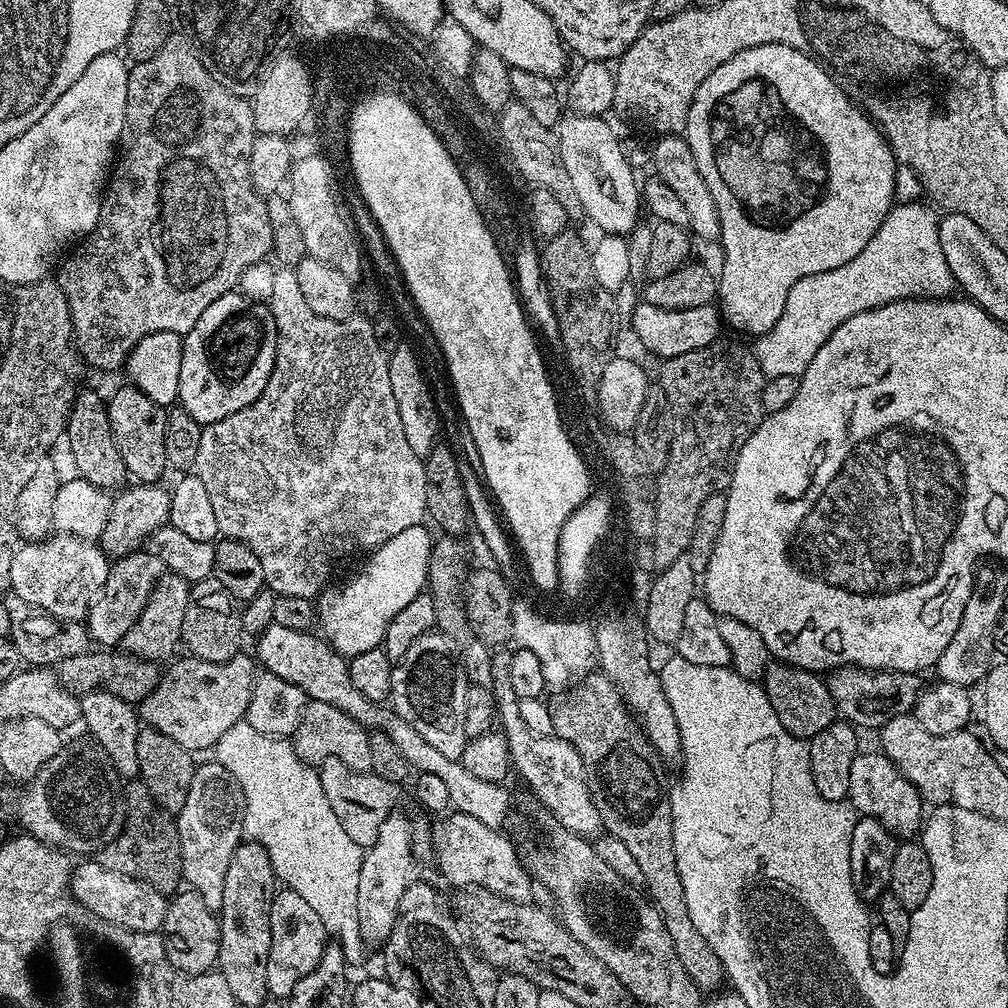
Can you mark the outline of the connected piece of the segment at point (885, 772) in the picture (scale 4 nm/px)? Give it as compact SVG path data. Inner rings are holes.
M882 752L859 753L850 766L850 790L847 801L859 815L874 817L893 835L910 838L922 826L924 800L919 791L898 771L894 763Z

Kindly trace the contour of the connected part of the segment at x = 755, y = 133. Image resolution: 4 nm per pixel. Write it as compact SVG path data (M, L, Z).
M767 44L742 50L734 54L732 60L725 62L723 67L714 69L701 86L704 92L712 92L712 96L724 96L724 100L720 100L720 112L716 112L716 148L720 148L720 172L724 172L724 180L728 180L728 184L732 184L732 188L744 196L744 204L756 212L756 217L762 218L763 224L800 220L800 228L804 228L800 236L808 236L808 244L812 244L812 274L822 274L850 262L850 258L854 258L854 254L858 254L862 246L870 242L872 235L880 229L884 216L894 206L892 195L896 192L898 165L891 146L884 139L884 133L853 103L847 91L825 69L806 53L785 44Z

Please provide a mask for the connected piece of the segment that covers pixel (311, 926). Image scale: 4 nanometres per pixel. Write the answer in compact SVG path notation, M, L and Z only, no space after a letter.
M281 887L270 906L270 954L266 958L266 986L273 997L287 998L295 984L318 966L330 937L322 926L322 918L294 890Z

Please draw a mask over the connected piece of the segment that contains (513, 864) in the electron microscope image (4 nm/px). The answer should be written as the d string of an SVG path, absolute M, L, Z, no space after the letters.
M455 810L445 813L439 820L432 832L434 834L434 850L440 866L444 869L444 878L457 888L482 887L488 891L501 890L501 895L516 903L531 903L535 897L536 884L520 861L517 845L504 836L499 829L486 826L484 822L473 818L470 814L462 814Z

